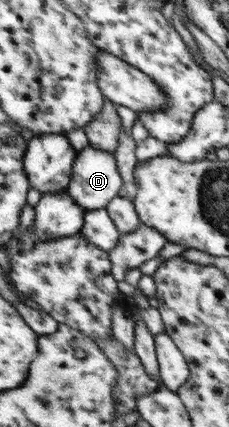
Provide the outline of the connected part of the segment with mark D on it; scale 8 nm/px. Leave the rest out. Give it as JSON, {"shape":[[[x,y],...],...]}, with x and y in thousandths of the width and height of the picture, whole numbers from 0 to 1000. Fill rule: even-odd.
{"shape":[[[384,340],[367,351],[341,356],[319,396],[319,415],[301,438],[288,443],[314,464],[345,473],[349,482],[384,494],[467,489],[489,466],[515,459],[515,450],[537,445],[537,424],[515,375],[493,356],[437,351],[415,342]]]}

